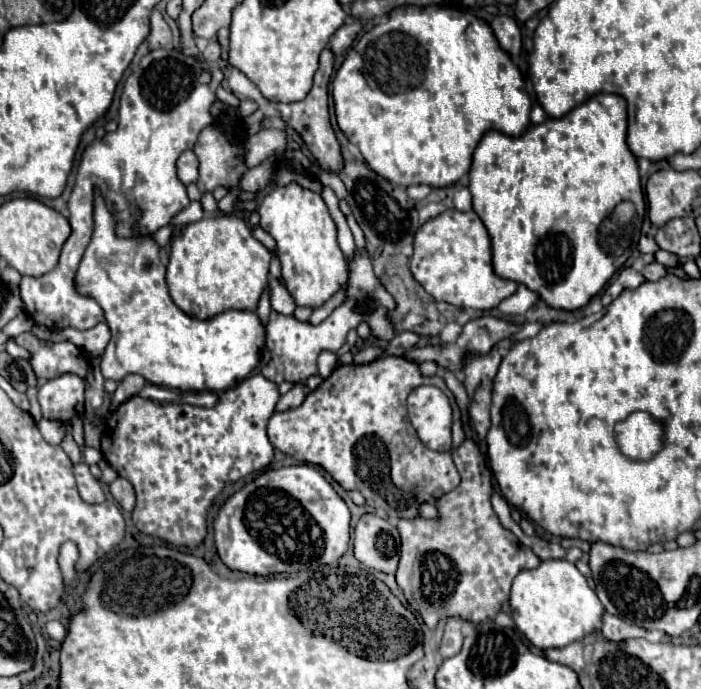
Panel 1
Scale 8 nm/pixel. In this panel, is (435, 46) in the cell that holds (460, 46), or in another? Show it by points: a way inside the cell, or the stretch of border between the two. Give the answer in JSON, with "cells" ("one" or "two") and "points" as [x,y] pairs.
{"cells":"one","points":[[448,56]]}

